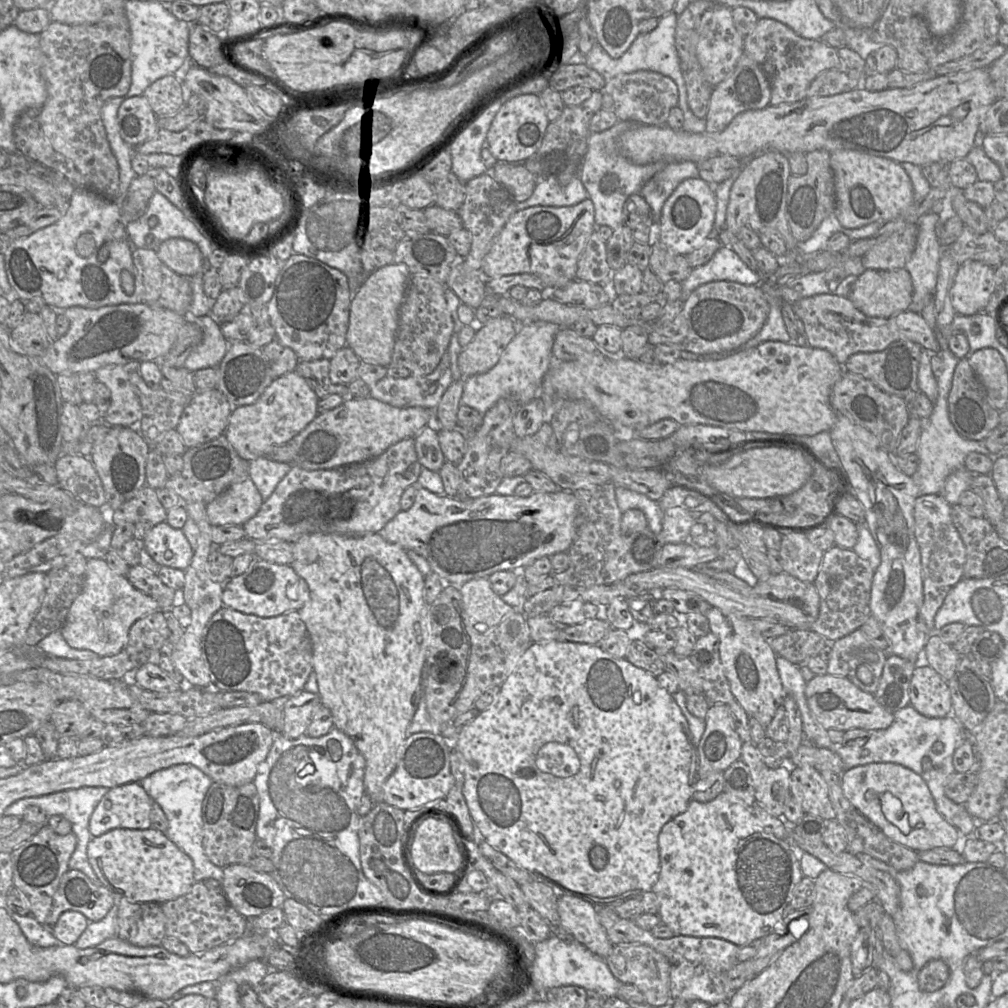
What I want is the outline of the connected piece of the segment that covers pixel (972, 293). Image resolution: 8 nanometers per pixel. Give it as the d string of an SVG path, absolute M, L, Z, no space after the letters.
M976 260L960 264L951 288L955 311L963 315L983 312L994 286L994 267Z

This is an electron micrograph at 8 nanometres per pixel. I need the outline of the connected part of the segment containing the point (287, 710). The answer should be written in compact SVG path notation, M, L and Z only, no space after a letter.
M305 690L290 696L283 707L282 734L290 739L306 735L312 716L320 704L322 701L318 694Z

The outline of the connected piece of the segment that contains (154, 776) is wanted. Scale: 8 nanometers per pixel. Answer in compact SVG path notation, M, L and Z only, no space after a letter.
M178 764L158 770L139 782L165 813L168 820L166 836L192 860L195 882L205 879L221 882L224 876L224 869L210 862L202 844L202 804L212 782L214 781L210 777L190 764Z

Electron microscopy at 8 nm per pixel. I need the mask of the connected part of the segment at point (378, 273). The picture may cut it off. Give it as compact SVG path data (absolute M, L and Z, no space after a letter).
M403 263L383 266L370 274L353 295L346 346L352 349L362 362L390 366L398 328L399 309L411 275L407 265Z

